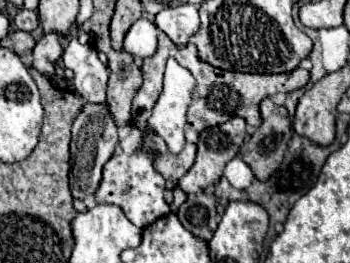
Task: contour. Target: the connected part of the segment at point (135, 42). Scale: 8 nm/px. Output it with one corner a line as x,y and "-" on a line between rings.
140,17
124,39
124,51
144,59
148,55
154,55
156,47
158,47
158,27
148,17

